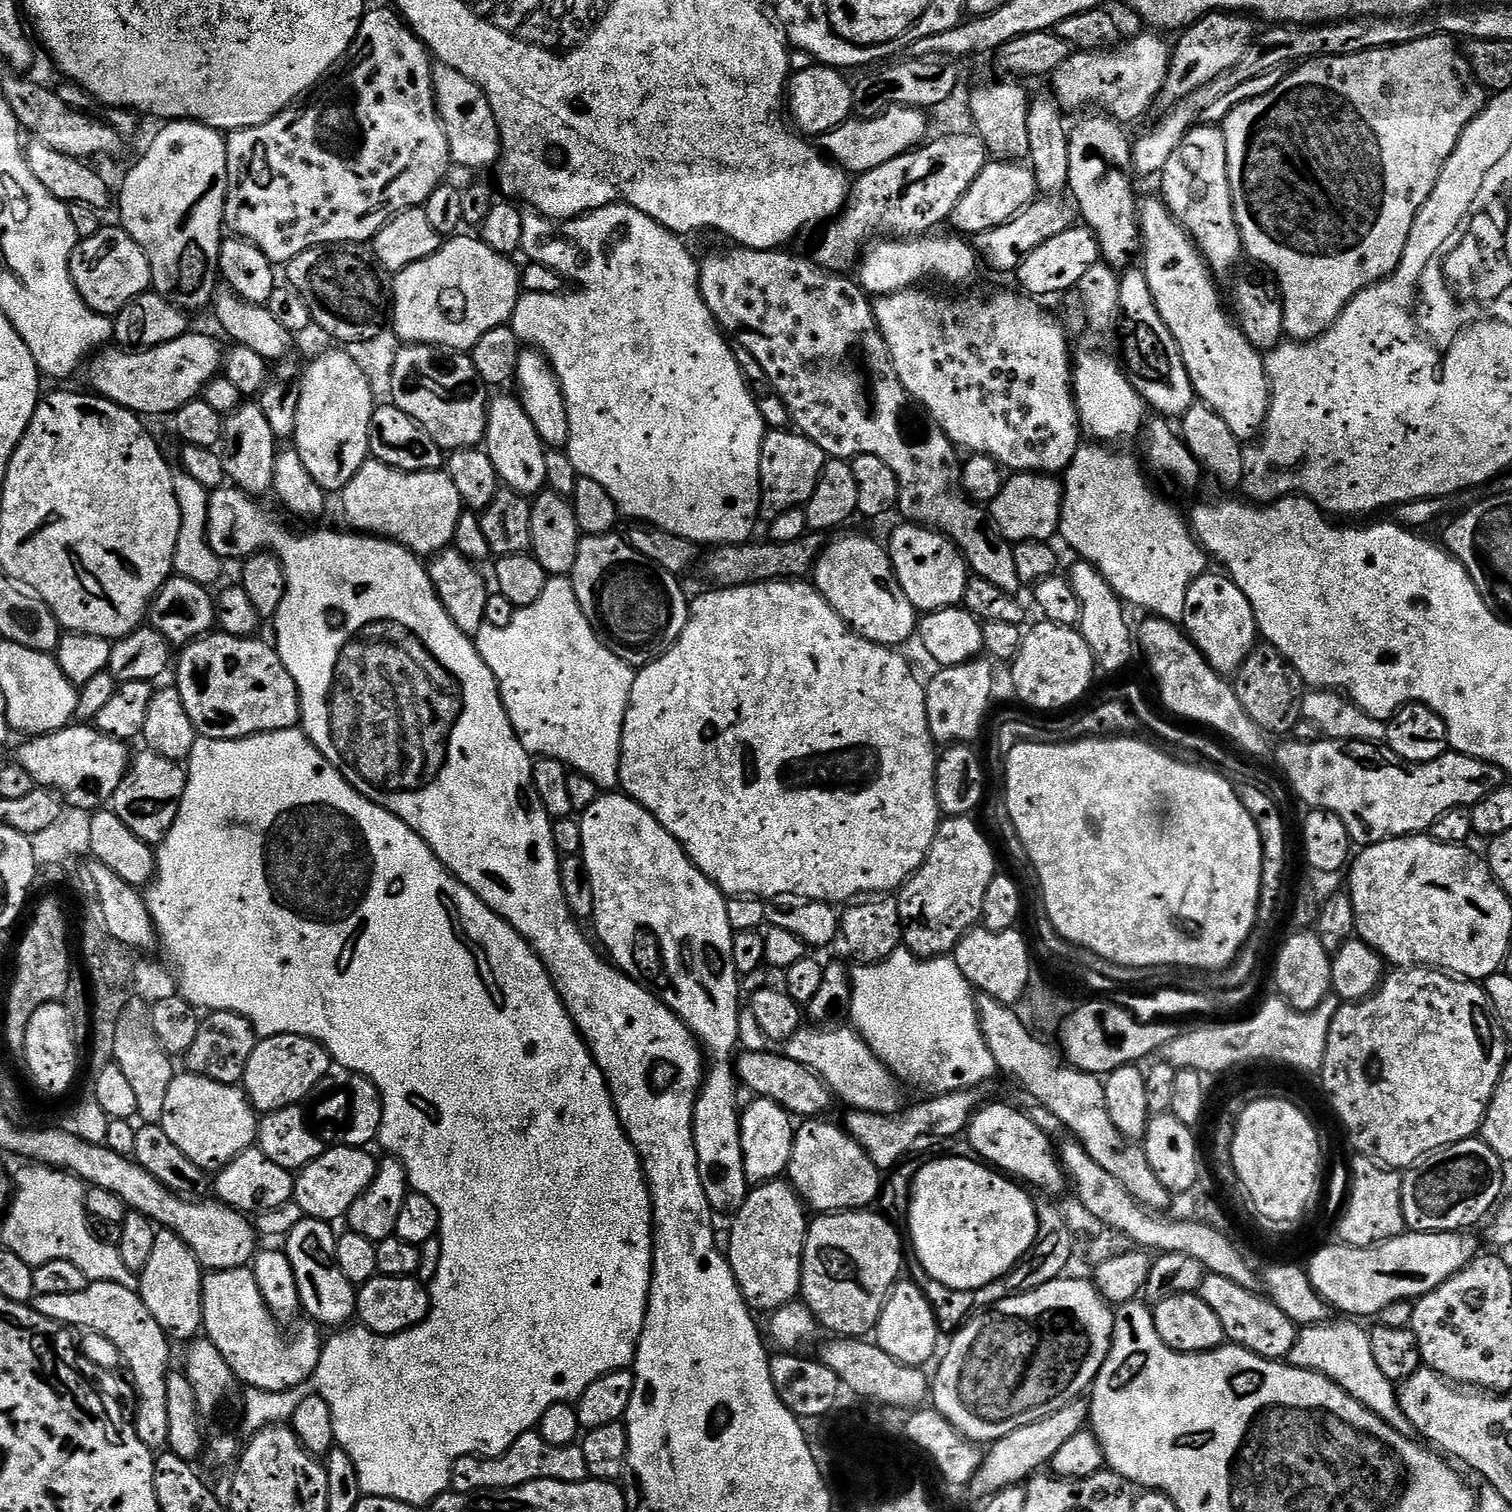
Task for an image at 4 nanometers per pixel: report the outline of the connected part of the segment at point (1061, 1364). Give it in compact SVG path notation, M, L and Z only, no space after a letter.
M1061 1278L1059 1280L1051 1280L1036 1289L1035 1292L1021 1292L1019 1296L1008 1296L1005 1300L999 1300L997 1304L985 1307L980 1311L977 1311L949 1339L953 1340L949 1342L948 1349L944 1352L944 1357L942 1357L943 1352L939 1357L939 1360L941 1359L940 1369L937 1370L936 1377L933 1375L930 1380L931 1407L940 1412L942 1418L946 1418L946 1422L950 1422L950 1426L958 1429L965 1440L971 1440L977 1446L991 1445L1003 1436L1009 1436L1014 1430L1018 1430L1022 1426L1030 1426L1030 1422L1038 1422L1042 1418L1054 1414L1054 1410L1062 1410L1062 1406L1081 1399L1091 1389L1098 1370L1102 1370L1102 1362L1106 1362L1106 1358L1110 1354L1112 1335L1114 1334L1114 1308L1113 1305L1105 1300L1102 1293L1096 1289L1096 1285L1091 1279L1065 1280Z

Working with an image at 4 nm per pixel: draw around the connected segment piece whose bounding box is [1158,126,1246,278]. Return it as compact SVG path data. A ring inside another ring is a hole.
M1193 126L1182 138L1178 150L1170 154L1170 162L1166 162L1163 172L1159 173L1160 192L1164 204L1172 211L1179 224L1188 232L1188 236L1196 243L1196 249L1204 255L1204 260L1212 269L1213 276L1231 277L1241 267L1245 259L1244 239L1240 236L1240 227L1232 209L1232 195L1230 194L1230 178L1228 177L1228 163L1226 162L1226 138L1224 129L1220 126Z

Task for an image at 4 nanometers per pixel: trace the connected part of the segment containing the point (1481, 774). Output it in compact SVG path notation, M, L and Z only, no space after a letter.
M1316 739L1320 740L1312 740L1309 744L1296 740L1293 744L1282 745L1280 768L1288 775L1293 790L1309 804L1309 809L1327 809L1342 818L1342 826L1346 826L1348 836L1356 846L1377 844L1398 836L1427 833L1434 818L1446 814L1446 810L1471 808L1482 798L1486 798L1486 794L1490 794L1495 788L1503 788L1506 784L1505 774L1498 766L1487 764L1478 758L1463 756L1460 752L1449 750L1430 762L1415 764L1398 758L1398 754L1376 742Z

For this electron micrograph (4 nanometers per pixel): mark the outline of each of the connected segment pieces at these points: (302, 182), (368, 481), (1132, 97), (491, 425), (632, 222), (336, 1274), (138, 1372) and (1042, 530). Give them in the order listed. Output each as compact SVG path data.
M391 7L376 8L365 11L364 18L360 22L360 29L354 38L352 45L346 50L346 54L333 68L320 80L315 89L299 100L282 109L277 116L270 118L270 122L262 122L262 126L243 128L237 132L227 133L228 142L228 193L224 203L224 226L233 237L248 240L270 262L277 266L286 266L298 254L302 254L311 248L321 246L356 246L352 244L367 245L394 218L398 213L408 208L421 207L434 194L434 190L440 184L445 183L444 176L450 169L450 157L448 155L448 139L444 128L440 125L440 115L436 112L436 95L432 90L432 69L430 53L420 40L420 37L408 27L407 23Z
M367 459L363 466L350 478L344 491L339 493L340 508L344 511L344 520L349 529L357 534L383 536L395 544L408 548L421 558L431 558L437 552L444 551L452 544L454 530L462 511L460 495L447 471L439 472L403 472L394 466L386 466L380 460Z
M1144 30L1141 36L1136 36L1125 48L1103 51L1073 51L1055 72L1050 76L1050 91L1055 96L1065 113L1076 112L1087 104L1101 104L1103 111L1112 119L1121 122L1136 120L1148 112L1148 107L1157 103L1160 91L1168 77L1168 62L1170 59L1170 44L1163 40L1163 35L1152 30Z
M496 394L491 397L490 403L488 405L488 425L484 431L484 440L486 441L486 451L490 462L494 462L494 470L498 470L500 475L501 485L507 486L511 491L518 492L522 496L527 496L529 498L535 497L537 494L545 491L546 485L548 483L546 476L546 445L544 439L538 434L538 430L534 430L534 422L530 422L530 414L526 414L526 410L520 405L519 399L515 395L512 396L500 396L504 394Z
M608 204L605 208L599 208L593 212L589 212L586 216L578 216L574 220L565 220L557 222L549 220L539 214L525 215L522 222L522 246L520 252L528 255L527 259L534 264L542 266L550 266L550 270L559 272L565 281L581 284L584 289L576 292L573 296L569 294L534 294L533 292L524 292L518 298L518 302L514 306L514 314L510 321L510 327L514 330L514 334L519 338L521 345L531 346L535 351L542 353L548 359L556 376L560 379L560 390L564 393L564 401L566 402L566 414L568 415L568 442L566 445L566 453L573 463L574 470L579 477L585 476L594 482L598 482L598 486L602 486L602 490L606 490L606 494L610 494L610 498L616 503L616 511L621 517L632 516L633 521L653 524L662 530L666 530L670 534L678 534L682 538L691 540L697 546L719 546L721 544L742 544L753 539L752 531L758 525L758 513L760 511L760 451L762 450L762 442L766 435L766 425L762 414L756 405L756 397L748 389L748 382L744 379L742 370L736 361L736 353L733 345L730 343L729 337L725 335L719 324L713 320L710 310L706 306L706 302L700 293L700 266L697 257L692 257L688 253L688 248L683 244L681 237L677 233L671 232L666 226L662 226L654 218L650 218L646 214L642 214L642 210L638 210L629 204Z
M305 1218L290 1230L286 1237L286 1251L290 1266L294 1266L294 1278L298 1282L300 1306L309 1321L328 1330L336 1330L356 1316L357 1285L348 1281L338 1266L337 1229L329 1221Z
M98 1280L89 1282L86 1290L78 1290L78 1294L36 1296L34 1307L38 1314L57 1324L71 1326L73 1329L89 1328L90 1331L97 1332L120 1351L120 1356L132 1375L132 1384L136 1387L134 1427L138 1438L147 1448L167 1449L170 1421L166 1411L166 1378L170 1371L168 1359L172 1356L168 1349L170 1338L164 1333L162 1326L154 1322L154 1314L146 1310L140 1293L126 1290L126 1286L121 1284Z
M1017 472L1004 481L998 498L990 505L990 519L1013 545L1027 540L1051 541L1060 531L1064 485L1055 475Z

